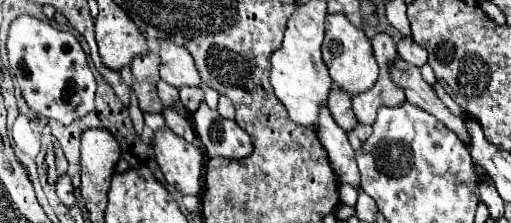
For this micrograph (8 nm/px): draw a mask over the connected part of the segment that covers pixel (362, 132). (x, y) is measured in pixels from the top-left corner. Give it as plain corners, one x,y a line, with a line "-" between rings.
357,124
353,130
349,130
349,132
347,132
347,138
349,138
351,146
353,146
355,150
359,150
359,148
361,148
361,144
363,144
363,140
365,140
367,136
371,136
371,132
373,132
373,128
371,128
371,126

